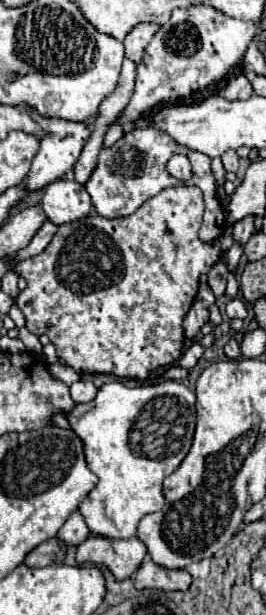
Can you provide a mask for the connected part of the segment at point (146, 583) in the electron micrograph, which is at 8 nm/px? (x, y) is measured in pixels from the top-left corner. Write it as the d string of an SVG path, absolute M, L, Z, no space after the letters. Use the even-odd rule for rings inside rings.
M147 560L139 566L133 576L137 590L181 590L185 592L191 586L191 576L187 570L167 570Z

